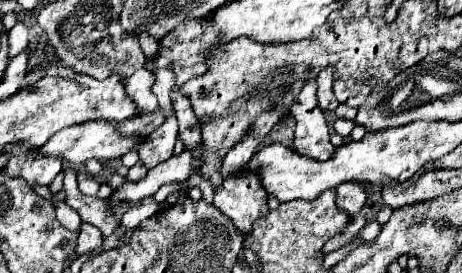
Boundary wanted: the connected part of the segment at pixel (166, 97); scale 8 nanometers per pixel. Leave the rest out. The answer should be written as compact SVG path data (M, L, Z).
M154 68L154 76L156 76L156 82L152 86L152 92L158 98L160 108L162 110L170 110L170 104L172 104L170 102L170 92L172 92L172 88L176 84L174 74L170 70L166 70L166 68Z

